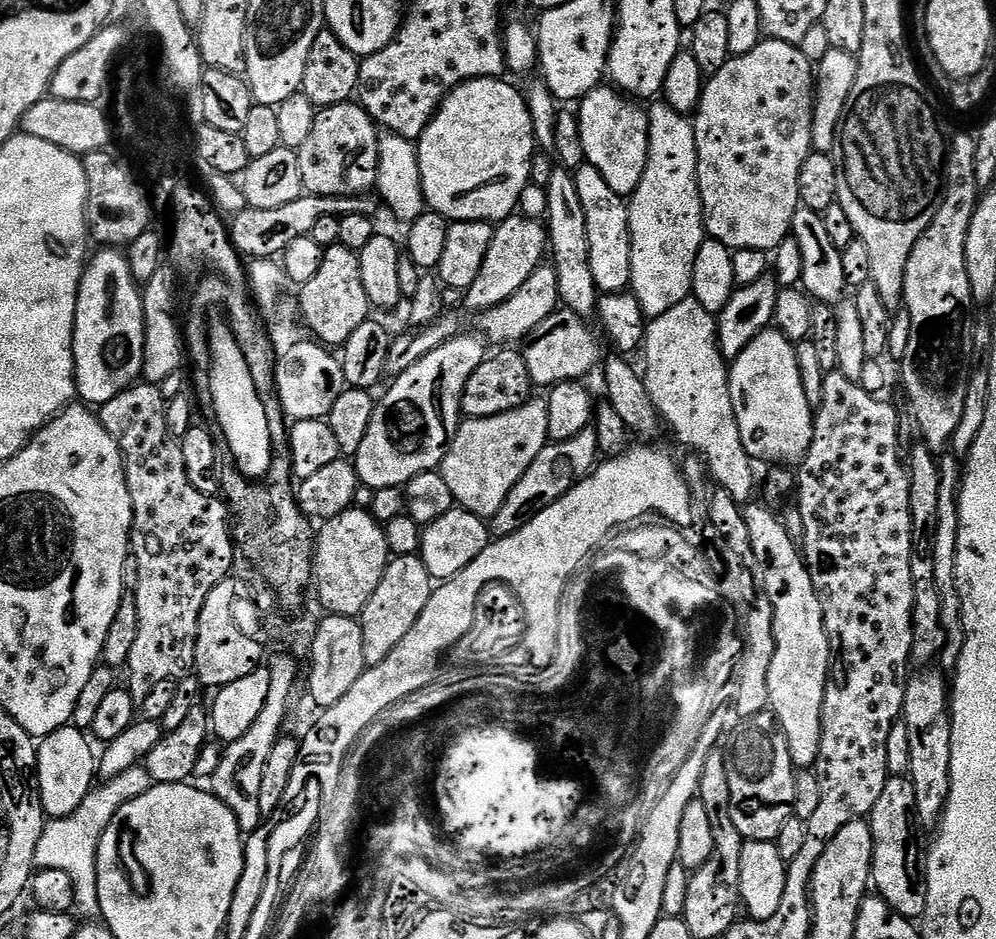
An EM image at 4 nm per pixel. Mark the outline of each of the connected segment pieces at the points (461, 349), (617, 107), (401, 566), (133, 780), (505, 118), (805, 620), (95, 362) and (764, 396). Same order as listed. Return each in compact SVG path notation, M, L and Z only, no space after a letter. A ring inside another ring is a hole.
M461 334L438 346L438 350L430 350L426 358L414 362L410 370L391 381L388 393L379 397L374 418L370 418L370 430L366 430L366 438L362 438L362 446L358 446L358 454L354 458L354 465L359 476L359 483L363 487L373 490L378 488L398 488L410 482L423 472L434 472L446 458L450 442L462 423L460 403L462 390L466 390L466 382L474 370L485 360L485 341L479 335L467 336Z
M598 86L588 92L578 104L580 121L580 137L584 159L593 164L606 178L606 186L614 190L614 194L625 198L631 197L632 191L642 182L642 174L646 170L648 157L648 114L639 108L635 99L615 87Z
M419 555L389 559L382 582L378 582L378 590L370 594L370 602L366 602L358 617L367 667L378 666L378 662L385 660L404 641L406 634L410 634L414 622L420 620L422 610L426 610L430 602L433 587L432 575L420 561Z
M137 766L130 770L122 770L114 778L99 783L89 792L88 797L69 816L57 816L49 819L38 838L38 846L34 850L34 864L37 869L63 870L70 874L70 882L74 882L76 895L75 911L81 912L88 922L101 919L100 903L98 902L98 870L96 855L98 842L106 830L106 826L118 814L118 810L126 802L146 794L152 788L154 781L147 767Z
M483 78L480 80L467 80L445 98L440 109L426 126L426 130L420 135L418 151L420 153L420 177L422 178L422 190L424 191L424 203L429 209L442 214L449 222L457 220L482 220L485 222L499 222L507 220L509 216L517 211L516 203L524 192L524 187L530 184L530 166L532 157L537 151L536 137L532 135L532 119L528 113L528 104L524 100L521 89L507 84L504 78Z
M753 502L743 509L743 518L749 530L750 546L756 559L755 571L760 574L759 587L770 598L772 603L772 633L776 635L776 647L772 649L772 661L768 663L768 702L770 711L776 716L787 740L787 749L793 767L798 770L813 767L821 746L822 702L828 681L828 635L824 625L824 615L814 582L804 563L801 549L792 541L788 528L771 512L771 507L763 508L759 502Z
M112 246L101 247L99 251L97 256L95 253L91 257L84 277L80 279L72 339L76 359L76 395L88 406L99 406L110 402L110 398L118 398L118 394L141 379L144 371L144 294L141 285L134 278L123 251Z
M769 326L765 328L750 342L750 346L746 346L746 350L742 350L742 354L738 354L736 360L731 361L728 381L730 382L730 402L734 402L734 418L738 418L738 434L742 438L742 446L746 446L746 454L752 457L753 461L760 463L761 460L762 463L768 464L767 466L799 465L800 461L806 458L806 454L810 450L814 408L806 398L806 390L802 390L802 374L798 370L798 358L796 357L793 341L786 339L781 332L776 331L775 327Z

